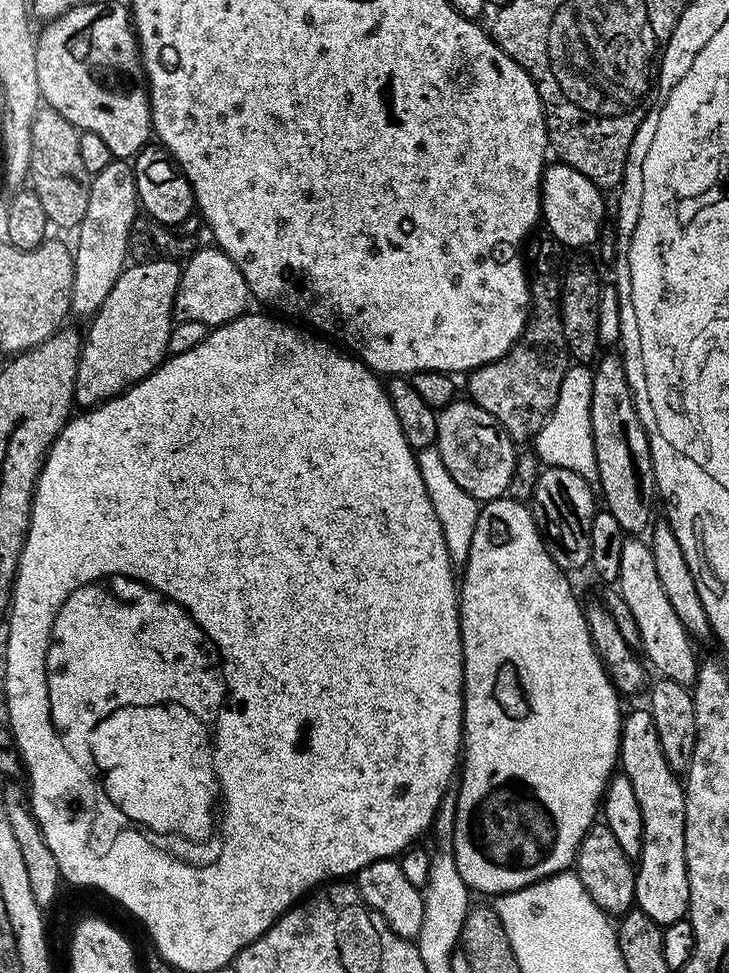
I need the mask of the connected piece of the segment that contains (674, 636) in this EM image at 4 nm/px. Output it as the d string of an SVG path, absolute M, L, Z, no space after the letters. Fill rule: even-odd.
M640 538L625 539L622 546L618 591L634 614L640 631L639 643L644 646L643 655L647 663L653 669L656 667L664 675L661 677L665 681L691 685L695 681L698 667L696 652L692 649L693 637L682 626L678 614L674 614L674 606L670 606L670 598L666 598L666 590L662 590L662 582L658 582L658 570L654 567L651 547L645 541L643 544Z

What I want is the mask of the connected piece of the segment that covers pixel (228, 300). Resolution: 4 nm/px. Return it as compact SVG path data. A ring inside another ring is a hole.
M200 246L183 265L178 294L172 303L172 314L177 321L202 322L209 326L228 324L239 316L245 315L244 308L250 301L248 283L238 270L238 266L220 248ZM212 300L216 300L216 312L208 312L212 308Z

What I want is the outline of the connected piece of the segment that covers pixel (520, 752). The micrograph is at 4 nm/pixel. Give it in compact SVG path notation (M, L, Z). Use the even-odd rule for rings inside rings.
M509 498L487 501L480 509L478 526L474 526L474 542L470 542L470 554L468 563L463 565L462 579L458 584L458 603L460 606L460 642L464 646L464 727L462 729L462 772L464 777L460 780L460 793L456 796L456 821L452 824L452 841L450 847L452 853L456 855L458 862L458 874L462 874L462 882L466 882L473 893L492 892L491 894L503 894L505 892L517 892L531 884L537 884L539 880L545 880L547 876L557 876L560 872L569 871L575 865L576 852L580 849L580 843L584 841L584 836L592 827L598 816L598 809L601 807L606 787L614 775L614 769L618 764L620 754L620 726L622 723L622 711L620 712L621 697L616 688L608 678L608 669L600 661L600 655L594 650L592 639L588 633L588 621L582 611L582 604L576 601L576 596L572 593L572 584L567 580L565 573L550 558L548 548L544 545L544 537L540 534L540 529L536 526L536 520L532 516L527 503Z

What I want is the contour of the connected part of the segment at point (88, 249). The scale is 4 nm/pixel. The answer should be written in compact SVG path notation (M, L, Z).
M113 158L103 170L94 173L90 182L90 199L86 214L75 233L76 273L72 287L71 311L73 317L91 318L96 315L102 302L106 302L106 294L110 294L114 282L124 273L129 263L128 243L132 240L136 215L141 215L141 212L136 169L127 159Z

